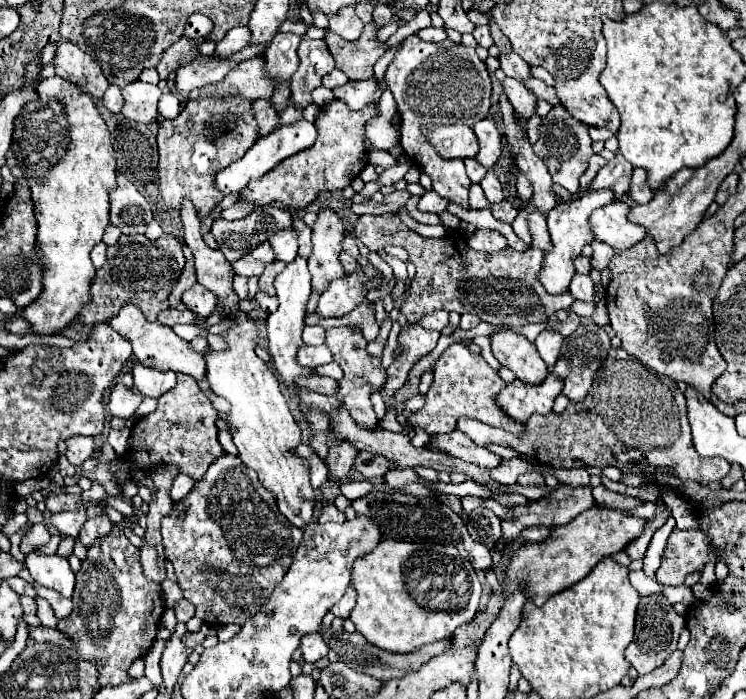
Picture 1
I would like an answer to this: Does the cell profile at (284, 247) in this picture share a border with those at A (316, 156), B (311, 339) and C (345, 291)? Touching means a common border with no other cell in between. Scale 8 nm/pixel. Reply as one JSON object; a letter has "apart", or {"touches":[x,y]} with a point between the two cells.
{"A":"apart","B":"apart","C":"apart"}

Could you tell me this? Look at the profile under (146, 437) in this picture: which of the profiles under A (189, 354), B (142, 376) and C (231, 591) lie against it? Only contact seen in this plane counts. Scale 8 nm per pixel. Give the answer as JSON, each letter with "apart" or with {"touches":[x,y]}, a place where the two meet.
{"A":{"touches":[188,375]},"B":{"touches":[170,388]},"C":{"touches":[208,467]}}

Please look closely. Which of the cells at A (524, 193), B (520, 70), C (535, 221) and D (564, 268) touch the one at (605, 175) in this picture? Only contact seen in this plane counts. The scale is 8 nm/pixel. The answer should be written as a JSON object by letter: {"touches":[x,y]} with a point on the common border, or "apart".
{"A":"apart","B":"apart","C":"apart","D":{"touches":[603,188]}}

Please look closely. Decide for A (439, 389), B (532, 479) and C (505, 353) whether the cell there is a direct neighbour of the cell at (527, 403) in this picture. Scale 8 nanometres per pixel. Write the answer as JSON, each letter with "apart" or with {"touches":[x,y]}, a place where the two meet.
{"A":{"touches":[501,409]},"B":"apart","C":{"touches":[530,384]}}

